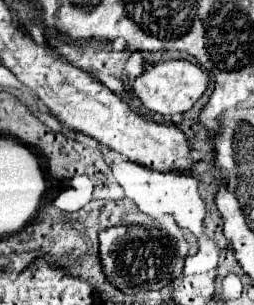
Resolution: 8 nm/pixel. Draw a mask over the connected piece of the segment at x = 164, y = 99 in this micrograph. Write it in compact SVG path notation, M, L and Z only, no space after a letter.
M169 60L169 62L159 62L151 70L137 76L133 82L133 94L141 100L141 104L147 110L171 118L173 114L187 112L201 98L207 84L209 84L209 74L199 64L189 60Z

